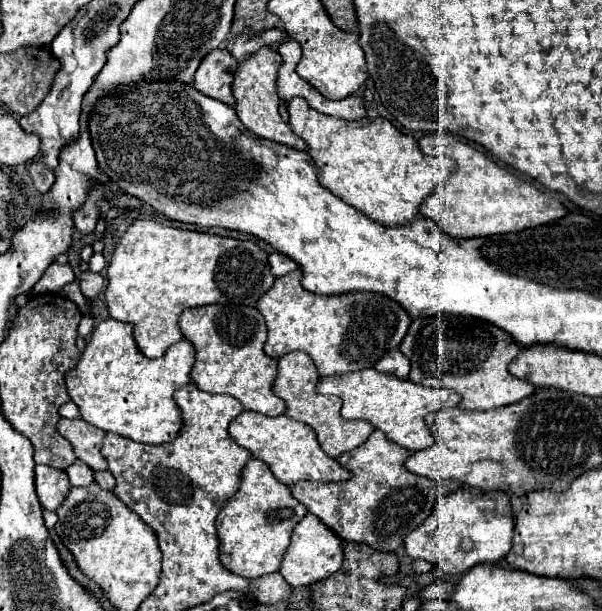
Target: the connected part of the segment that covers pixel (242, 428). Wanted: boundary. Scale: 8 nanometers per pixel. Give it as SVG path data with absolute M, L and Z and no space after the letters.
M243 411L229 423L229 437L251 451L255 459L261 459L267 463L269 471L281 481L281 483L297 483L297 481L345 481L351 477L335 459L325 455L317 443L315 433L311 431L309 425L289 419L287 415L281 417L265 417L257 415L253 411Z

